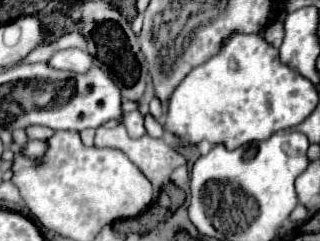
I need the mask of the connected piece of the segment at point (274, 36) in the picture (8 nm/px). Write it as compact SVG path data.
M271 22L271 26L267 26L267 30L263 30L263 36L265 40L271 44L271 46L281 46L281 34L283 34L283 28L281 28L281 22Z

